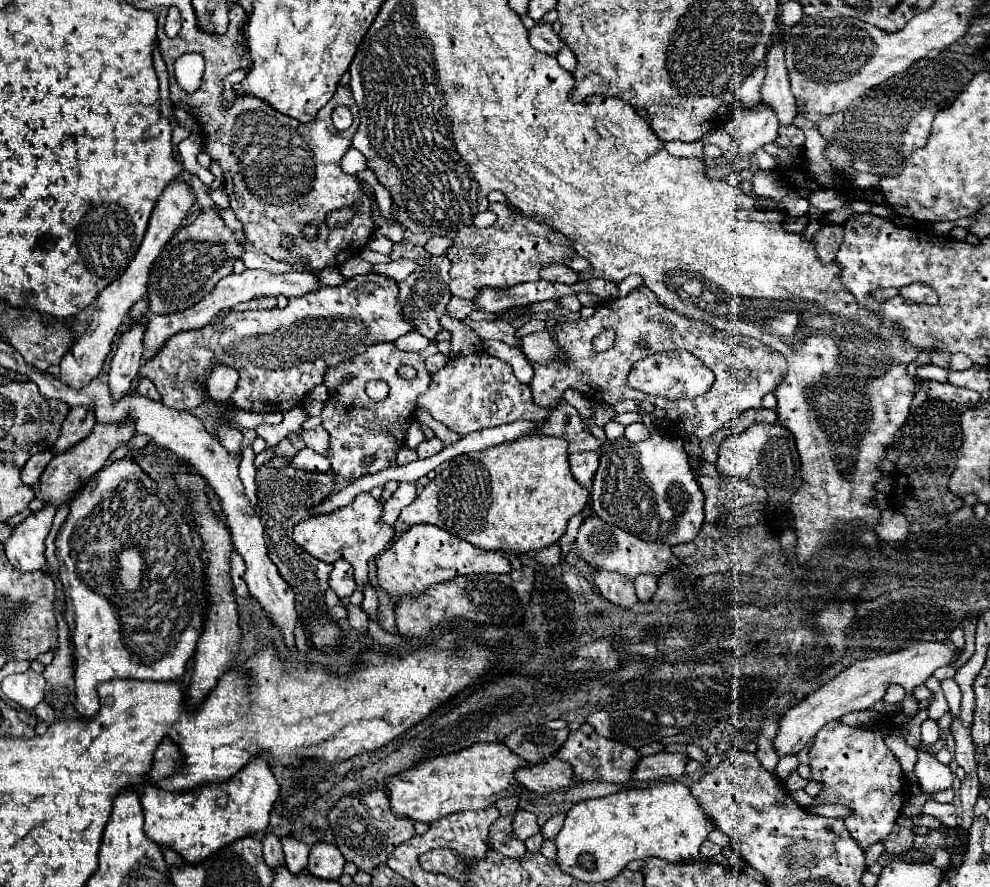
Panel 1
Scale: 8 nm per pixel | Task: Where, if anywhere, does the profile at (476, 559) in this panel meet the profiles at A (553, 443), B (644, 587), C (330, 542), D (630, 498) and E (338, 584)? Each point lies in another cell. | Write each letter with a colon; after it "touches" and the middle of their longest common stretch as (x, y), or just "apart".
A: touches (459, 537)
B: apart
C: touches (383, 550)
D: apart
E: apart

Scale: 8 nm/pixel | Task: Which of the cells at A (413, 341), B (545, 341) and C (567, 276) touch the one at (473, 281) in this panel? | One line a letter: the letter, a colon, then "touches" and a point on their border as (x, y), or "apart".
A: apart
B: apart
C: touches (547, 267)

